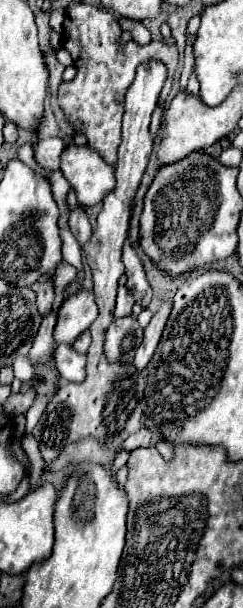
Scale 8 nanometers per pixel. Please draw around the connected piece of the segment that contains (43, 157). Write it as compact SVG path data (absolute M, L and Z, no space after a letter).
M43 138L35 146L35 162L49 170L59 170L65 142L61 138Z

